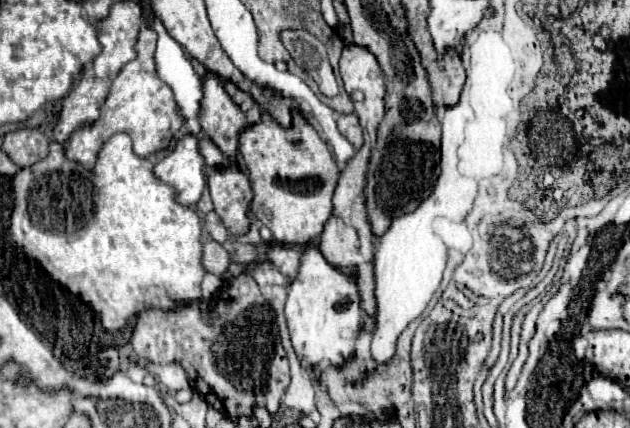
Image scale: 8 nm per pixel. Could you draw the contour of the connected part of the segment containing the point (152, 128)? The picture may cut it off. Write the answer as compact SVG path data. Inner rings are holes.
M149 26L141 28L139 38L135 42L137 58L131 64L125 64L123 70L119 72L119 76L115 78L115 82L111 86L111 94L107 96L107 102L101 106L99 120L93 124L83 124L71 134L71 138L65 146L65 156L69 160L75 160L91 170L95 166L101 146L115 132L127 132L133 140L133 150L139 156L149 156L149 154L169 146L173 134L185 124L185 120L173 98L173 90L157 76L155 62L153 62L155 44L157 44L155 30Z

